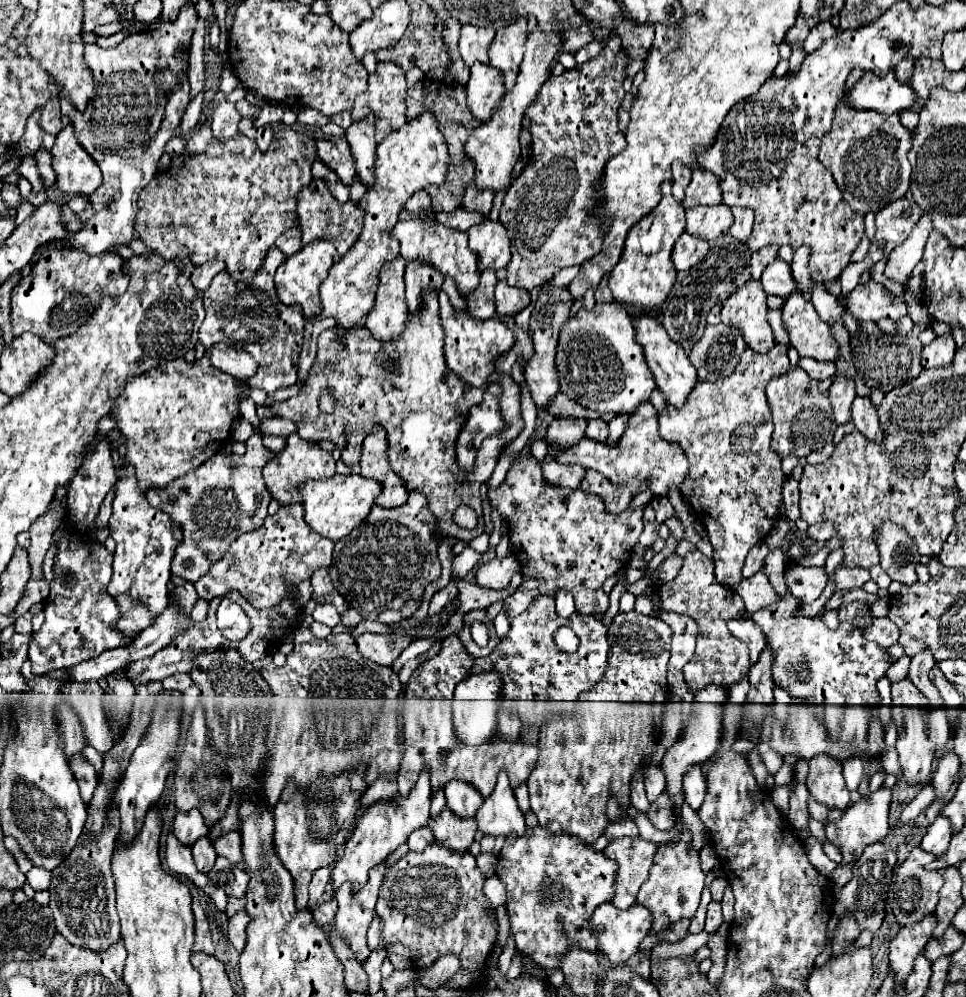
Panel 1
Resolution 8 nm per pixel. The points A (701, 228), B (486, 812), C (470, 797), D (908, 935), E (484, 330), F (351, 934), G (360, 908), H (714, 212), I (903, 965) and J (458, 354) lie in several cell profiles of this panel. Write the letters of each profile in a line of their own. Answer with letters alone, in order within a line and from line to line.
A H
B
C
D I
E J
F G

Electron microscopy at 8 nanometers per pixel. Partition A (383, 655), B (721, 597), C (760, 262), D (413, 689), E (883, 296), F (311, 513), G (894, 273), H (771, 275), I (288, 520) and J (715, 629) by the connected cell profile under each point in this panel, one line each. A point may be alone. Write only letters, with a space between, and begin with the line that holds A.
A
B J
C
D
E
F
G
H
I

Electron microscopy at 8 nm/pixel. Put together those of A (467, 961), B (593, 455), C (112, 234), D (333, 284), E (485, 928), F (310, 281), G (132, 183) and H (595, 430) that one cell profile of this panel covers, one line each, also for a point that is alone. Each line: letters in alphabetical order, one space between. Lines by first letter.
A E
B
C G
D
F
H

